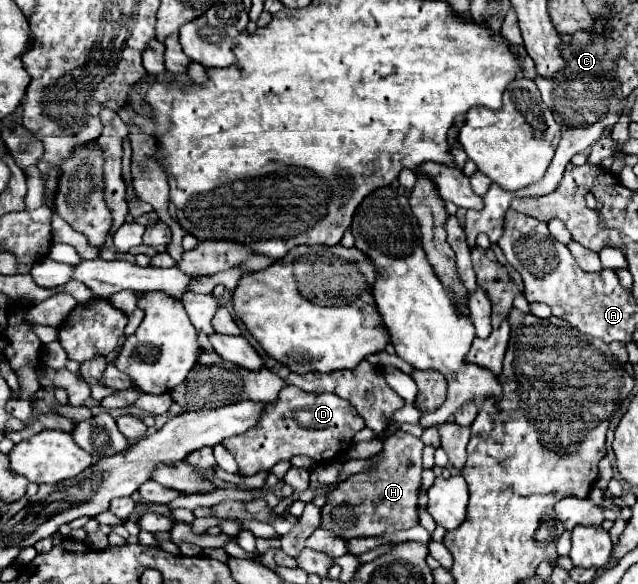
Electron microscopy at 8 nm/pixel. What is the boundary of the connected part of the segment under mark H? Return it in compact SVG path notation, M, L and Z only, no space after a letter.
M396 431L384 441L382 459L370 467L368 471L352 475L348 481L344 481L336 491L328 495L328 503L322 509L322 527L338 533L344 537L344 541L350 541L352 537L372 537L372 535L384 535L394 533L402 529L410 529L418 525L418 493L420 493L420 473L422 473L422 449L424 443L408 435L404 431Z

